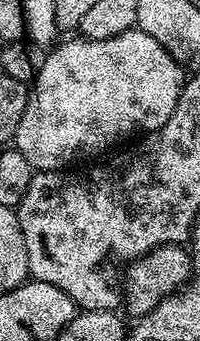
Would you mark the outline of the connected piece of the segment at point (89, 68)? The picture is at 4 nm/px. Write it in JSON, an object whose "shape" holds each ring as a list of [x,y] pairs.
{"shape":[[[131,29],[120,33],[116,37],[108,37],[107,39],[87,39],[85,37],[77,37],[78,39],[70,39],[67,43],[59,42],[46,56],[44,61],[44,69],[40,69],[38,78],[32,84],[32,90],[28,95],[26,104],[26,112],[18,126],[18,134],[16,136],[16,149],[20,153],[24,153],[24,157],[30,162],[31,167],[38,171],[57,171],[65,159],[78,159],[81,155],[98,155],[101,151],[109,152],[117,139],[122,139],[125,135],[130,135],[133,131],[137,133],[149,133],[158,131],[164,125],[164,121],[168,121],[168,117],[172,117],[172,109],[176,109],[176,101],[182,92],[184,82],[183,68],[168,53],[168,49],[164,49],[164,45],[160,45],[160,41],[156,41],[156,37],[148,37],[148,33]]]}

